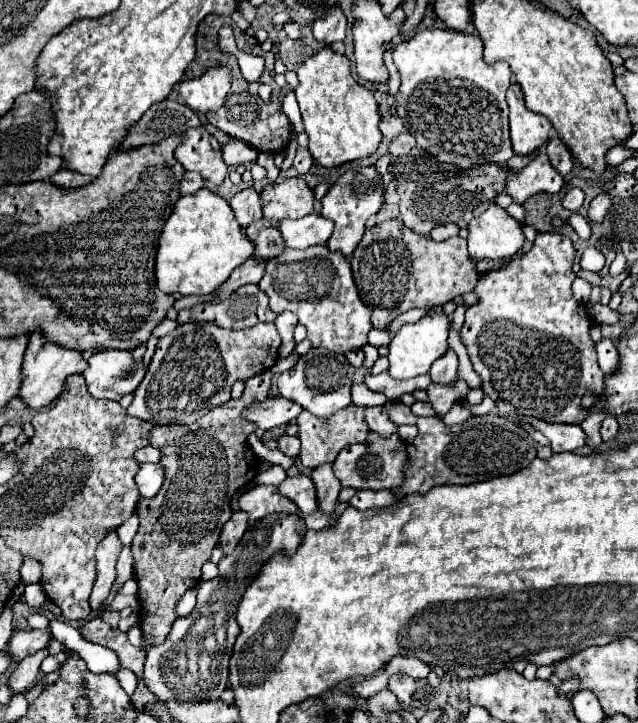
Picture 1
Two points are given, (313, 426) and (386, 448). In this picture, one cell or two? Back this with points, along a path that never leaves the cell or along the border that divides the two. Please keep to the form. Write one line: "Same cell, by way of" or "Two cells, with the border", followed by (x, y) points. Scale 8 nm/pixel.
Two cells, with the border (332, 464), (335, 462), (335, 459), (340, 455), (340, 452), (343, 449), (346, 449), (351, 445), (366, 443), (370, 432)

